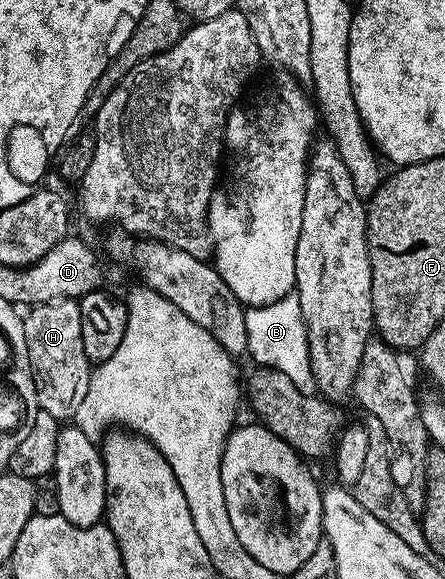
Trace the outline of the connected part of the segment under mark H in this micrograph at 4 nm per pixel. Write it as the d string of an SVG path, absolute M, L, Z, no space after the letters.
M78 299L52 300L51 303L31 306L25 312L22 324L39 408L52 413L56 420L73 420L76 409L80 409L80 404L84 402L84 396L88 393L88 381L92 370L88 353L84 353Z

